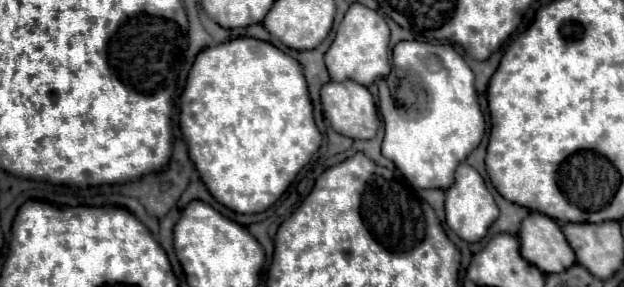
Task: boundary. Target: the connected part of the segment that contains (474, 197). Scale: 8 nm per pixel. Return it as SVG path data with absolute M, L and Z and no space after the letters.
M468 163L458 165L456 181L446 191L446 225L460 239L464 239L468 243L476 243L476 241L480 241L486 235L488 227L494 223L496 217L498 217L498 207L494 203L494 197L486 189L486 183L484 183L482 175L474 167L470 167Z

